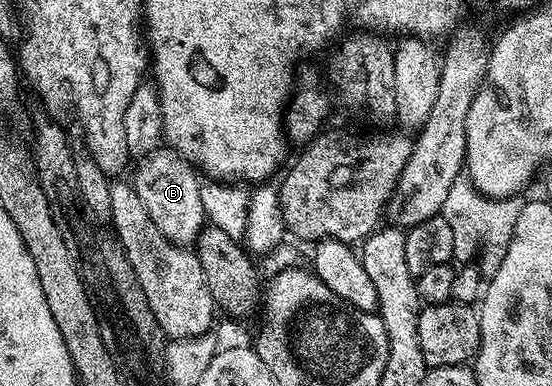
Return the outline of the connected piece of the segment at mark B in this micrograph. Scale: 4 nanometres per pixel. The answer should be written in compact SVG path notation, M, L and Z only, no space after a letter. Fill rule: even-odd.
M165 145L144 156L138 163L141 164L137 168L132 168L131 182L135 193L139 193L139 201L143 201L147 213L151 213L151 221L155 221L159 233L179 247L196 244L207 220L201 196L203 183L197 180L198 172L194 164L188 163L182 155Z

